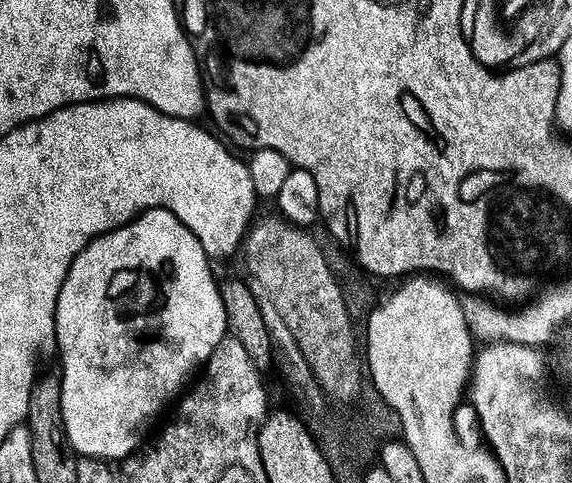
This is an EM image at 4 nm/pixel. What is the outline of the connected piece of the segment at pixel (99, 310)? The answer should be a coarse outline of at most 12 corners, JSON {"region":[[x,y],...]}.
{"region":[[166,209],[95,237],[56,299],[75,454],[121,461],[227,336]]}

